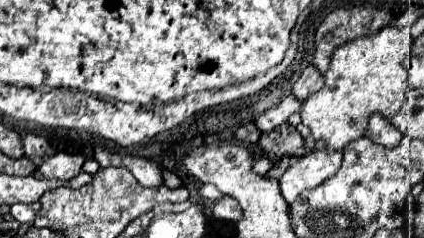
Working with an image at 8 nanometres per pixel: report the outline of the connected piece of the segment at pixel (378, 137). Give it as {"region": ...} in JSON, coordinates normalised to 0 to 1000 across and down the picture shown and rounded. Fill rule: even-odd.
{"region":[[[894,475],[870,492],[870,534],[861,550],[861,576],[903,618],[936,618],[950,584],[950,567],[941,567],[941,550],[932,550],[932,534],[922,534],[922,517],[903,500],[903,483]]]}

